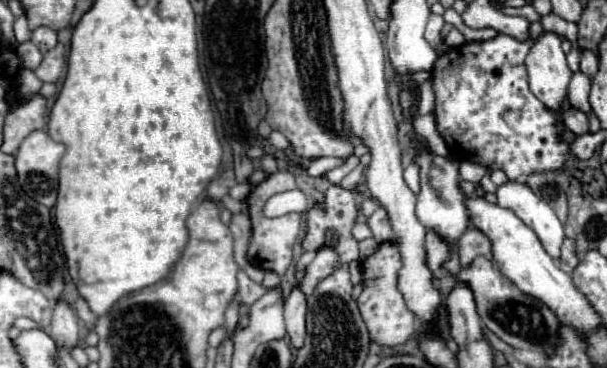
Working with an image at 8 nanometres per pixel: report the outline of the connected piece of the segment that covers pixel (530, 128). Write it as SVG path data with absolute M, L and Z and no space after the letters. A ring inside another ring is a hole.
M531 23L531 39L529 41L517 41L509 35L497 35L489 41L473 41L467 45L461 45L457 49L449 49L441 53L435 61L435 67L431 71L433 75L433 91L435 91L435 119L437 119L437 131L445 139L449 153L461 161L471 159L473 163L479 163L489 169L503 169L509 179L519 179L523 175L535 173L535 171L549 171L559 169L569 153L567 143L575 139L575 135L565 129L565 137L557 137L557 125L551 115L551 111L529 91L527 85L527 69L525 69L525 55L531 49L531 43L543 33L543 27L539 23Z

